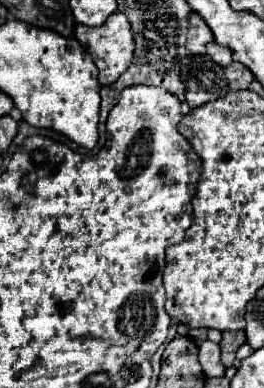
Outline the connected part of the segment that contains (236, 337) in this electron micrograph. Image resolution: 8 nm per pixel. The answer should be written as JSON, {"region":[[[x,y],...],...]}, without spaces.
{"region":[[[225,331],[221,339],[221,361],[225,367],[233,365],[237,349],[245,343],[245,333],[243,331]]]}

